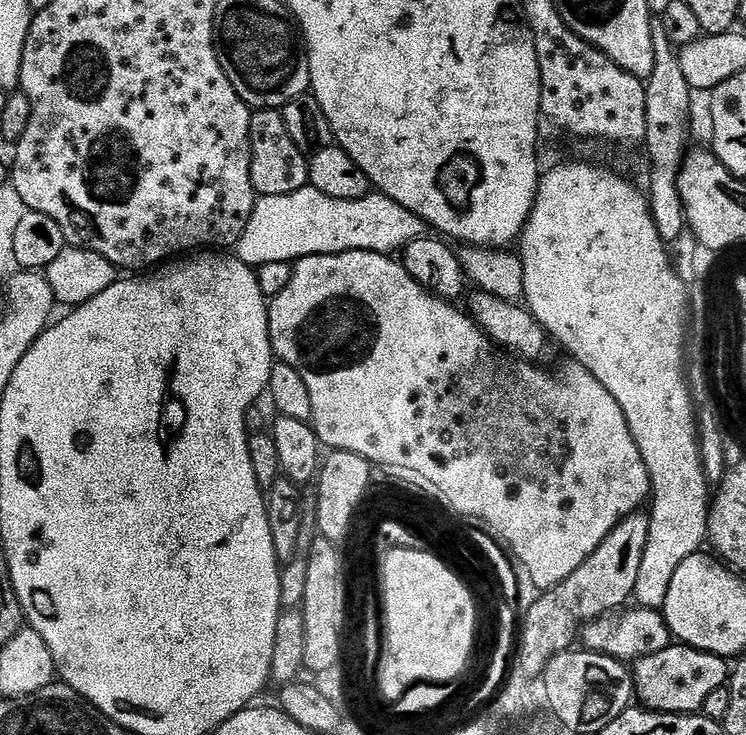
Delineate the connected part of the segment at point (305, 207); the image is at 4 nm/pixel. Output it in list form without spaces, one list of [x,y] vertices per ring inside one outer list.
[[[309,186],[294,190],[294,194],[259,197],[234,252],[243,264],[255,270],[266,266],[266,262],[292,264],[307,256],[354,250],[396,254],[425,232],[426,225],[419,218],[385,196],[369,194],[361,200],[326,198],[322,190]]]

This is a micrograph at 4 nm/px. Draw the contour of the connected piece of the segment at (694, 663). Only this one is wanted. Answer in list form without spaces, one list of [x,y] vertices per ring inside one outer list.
[[[674,642],[666,650],[662,650],[662,654],[650,654],[650,658],[635,661],[631,674],[635,699],[651,712],[696,714],[703,709],[706,698],[710,698],[714,690],[729,683],[730,664],[723,656],[715,656],[688,644]]]

